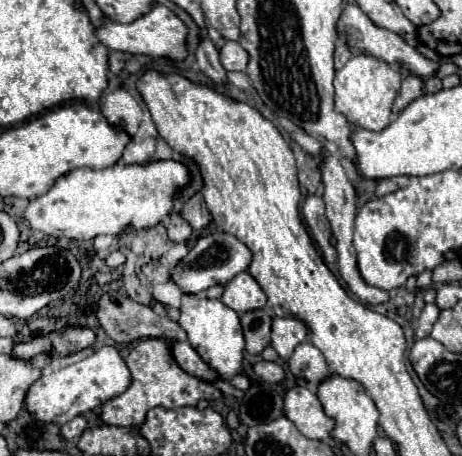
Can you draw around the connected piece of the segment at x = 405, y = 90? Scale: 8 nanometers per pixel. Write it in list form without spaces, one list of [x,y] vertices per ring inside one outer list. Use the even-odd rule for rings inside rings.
[[[407,75],[403,79],[401,91],[399,91],[399,95],[397,95],[395,103],[393,103],[393,113],[403,111],[413,99],[417,99],[421,95],[425,95],[425,83],[423,83],[423,79],[417,77],[417,75]]]

